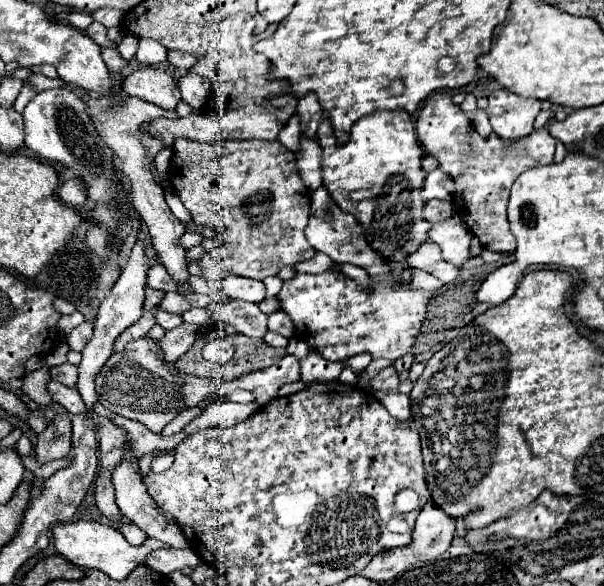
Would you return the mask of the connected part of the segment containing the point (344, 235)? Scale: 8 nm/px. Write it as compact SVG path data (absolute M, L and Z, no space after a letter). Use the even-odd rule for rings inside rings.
M319 188L311 194L311 216L305 228L305 236L317 252L329 254L337 264L349 262L349 264L361 266L371 276L387 276L387 272L401 272L401 264L383 264L383 260L379 260L379 254L375 254L375 250L367 244L359 222L351 214L345 214L343 210L339 210L337 204L329 198L325 188Z

